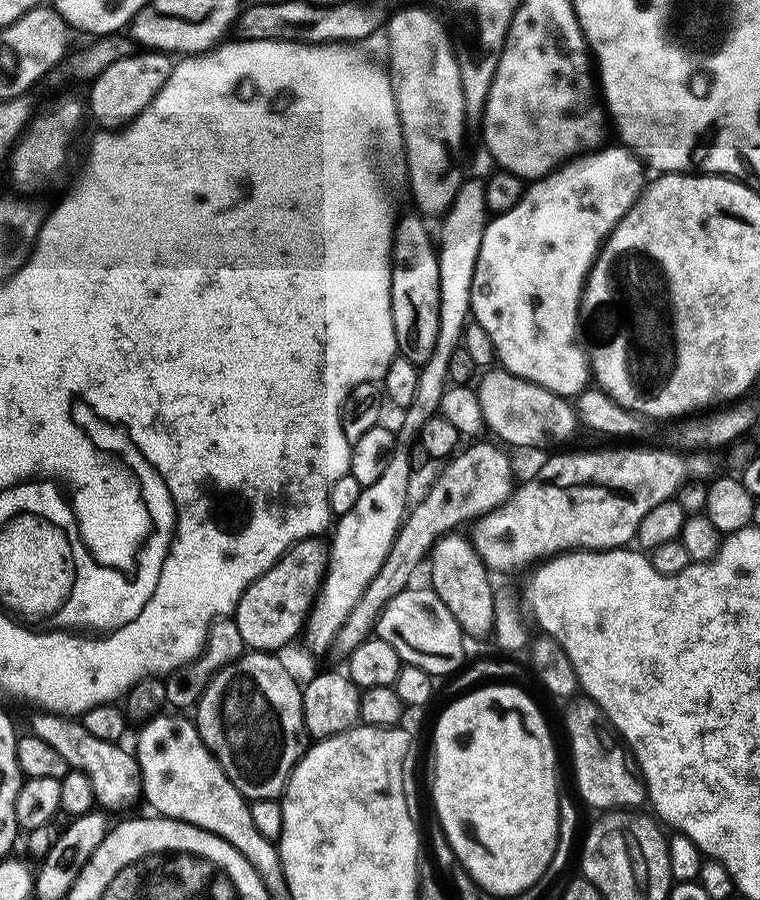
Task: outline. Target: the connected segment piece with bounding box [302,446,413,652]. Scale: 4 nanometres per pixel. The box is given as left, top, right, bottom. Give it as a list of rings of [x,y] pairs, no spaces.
[[[393,448],[382,478],[378,478],[378,482],[374,482],[369,488],[361,488],[358,502],[354,502],[350,511],[335,521],[336,533],[328,548],[328,571],[324,573],[324,580],[320,583],[320,590],[316,593],[316,600],[312,603],[302,629],[302,641],[310,651],[324,652],[335,645],[336,635],[350,618],[354,606],[362,598],[374,574],[378,574],[386,554],[390,554],[392,543],[410,504],[407,484],[412,472],[413,469],[408,464],[408,448]]]

